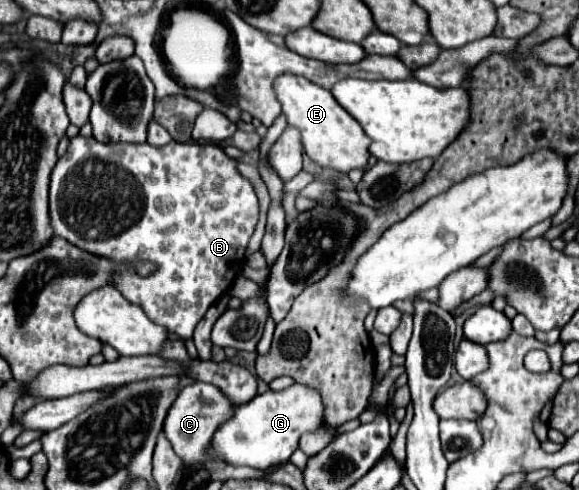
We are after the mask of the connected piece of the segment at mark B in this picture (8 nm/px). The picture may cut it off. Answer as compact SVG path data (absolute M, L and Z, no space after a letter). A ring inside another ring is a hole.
M81 135L69 139L69 147L67 153L57 161L57 165L53 167L49 184L49 219L51 219L51 229L57 237L67 239L69 243L75 243L77 247L89 251L89 253L97 253L101 257L109 257L115 263L119 263L119 271L115 275L115 287L131 301L137 303L145 309L147 317L157 323L163 325L165 329L169 329L171 333L179 335L181 339L191 339L193 331L197 327L197 323L203 319L203 315L207 313L207 309L227 291L227 287L231 285L233 277L237 277L237 271L243 265L243 253L247 249L247 243L255 231L257 225L257 217L259 217L259 203L257 203L257 195L251 187L251 183L237 171L237 161L227 157L223 153L221 147L215 145L193 145L193 143L169 143L165 147L149 147L145 145L103 145L99 141L85 139ZM135 261L151 261L155 265L159 265L159 269L151 275L151 277L137 277L135 271L129 267Z

